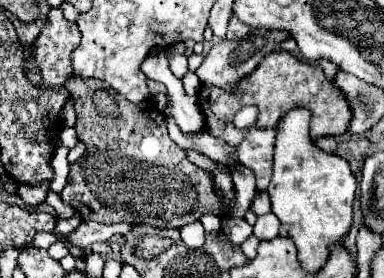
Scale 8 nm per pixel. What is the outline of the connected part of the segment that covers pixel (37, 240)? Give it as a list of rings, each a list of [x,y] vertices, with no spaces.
[[[39,232],[39,234],[33,238],[33,242],[25,246],[25,250],[27,250],[27,248],[49,248],[53,242],[57,242],[57,238],[55,238],[53,234],[47,234],[47,232]]]

